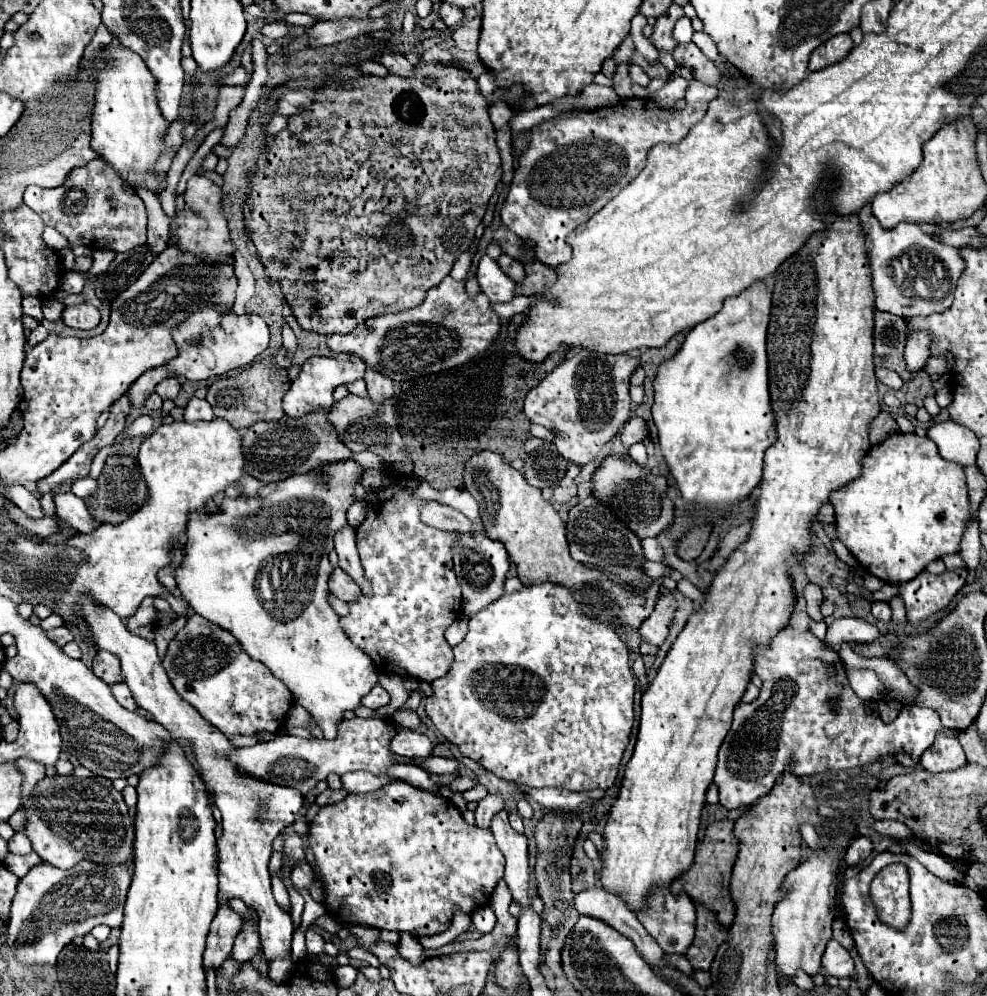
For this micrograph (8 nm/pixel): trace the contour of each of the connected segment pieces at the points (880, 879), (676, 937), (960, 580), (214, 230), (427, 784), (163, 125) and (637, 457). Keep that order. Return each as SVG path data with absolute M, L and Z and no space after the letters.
M889 865L881 869L871 881L869 897L873 899L877 917L903 931L911 921L911 901L909 901L909 871L905 865Z
M661 889L661 893L653 893L649 909L637 917L663 951L687 953L695 933L695 905L685 893L673 897L669 889Z
M967 569L947 571L945 575L931 575L929 571L925 571L913 581L901 585L899 597L905 603L909 625L917 625L947 607L955 593L963 587L965 577Z
M195 175L187 181L185 211L171 219L171 233L177 237L177 247L205 257L205 261L229 261L235 247L229 241L227 221L221 213L221 189L207 177Z
M397 763L389 769L389 775L395 777L395 779L405 779L407 783L411 783L413 787L417 789L423 789L423 791L433 791L433 793L439 793L439 785L435 785L429 777L427 771L423 771L421 767L413 765L413 763Z
M113 37L113 43L107 49L109 55L101 61L95 79L91 147L129 187L147 187L151 193L159 195L159 173L155 171L155 163L165 153L165 137L171 121L165 121L159 109L157 79L145 61L141 61L135 51L121 45L117 37Z
M635 443L635 445L629 449L629 455L631 455L633 461L637 461L637 465L647 467L647 453L645 453L645 445L643 445L643 443Z

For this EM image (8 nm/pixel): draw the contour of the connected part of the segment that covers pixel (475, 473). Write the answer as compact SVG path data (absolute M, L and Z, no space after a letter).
M477 451L465 461L463 475L465 475L465 489L479 503L485 535L505 545L511 561L517 565L519 579L529 585L551 581L569 587L575 599L585 609L585 613L599 617L609 625L613 625L615 619L621 619L625 629L629 631L629 641L627 641L629 651L639 651L641 639L637 635L637 629L655 607L661 579L651 583L645 599L623 591L615 581L611 581L601 571L577 563L569 555L569 545L565 539L565 523L559 519L553 505L541 497L541 489L527 483L523 471L517 471L509 463L505 463L503 455L493 451Z

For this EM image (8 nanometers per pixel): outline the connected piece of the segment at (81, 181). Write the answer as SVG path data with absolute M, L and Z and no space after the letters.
M93 159L85 167L75 167L59 187L27 187L23 203L31 207L45 225L57 229L67 239L69 249L83 245L93 251L131 251L147 241L147 209L143 201L133 189L125 189L125 185L117 181L101 159Z

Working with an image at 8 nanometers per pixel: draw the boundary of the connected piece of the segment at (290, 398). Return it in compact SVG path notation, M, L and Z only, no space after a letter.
M349 355L347 359L331 359L331 357L311 357L303 363L303 369L299 377L293 381L291 389L285 395L285 413L291 417L301 417L317 407L331 407L333 405L333 391L341 383L351 383L363 377L365 373L365 361Z

